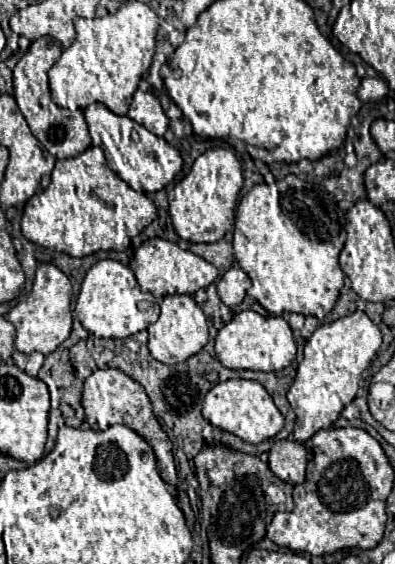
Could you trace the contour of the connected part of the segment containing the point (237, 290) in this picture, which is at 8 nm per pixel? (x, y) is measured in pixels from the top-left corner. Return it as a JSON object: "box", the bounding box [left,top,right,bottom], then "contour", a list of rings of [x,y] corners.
{"box":[217,266,249,306],"contour":[[[233,266],[229,268],[221,282],[217,284],[217,290],[219,290],[219,298],[225,306],[237,306],[241,304],[241,300],[245,298],[247,294],[247,286],[249,286],[249,276],[241,270],[241,266]]]}

